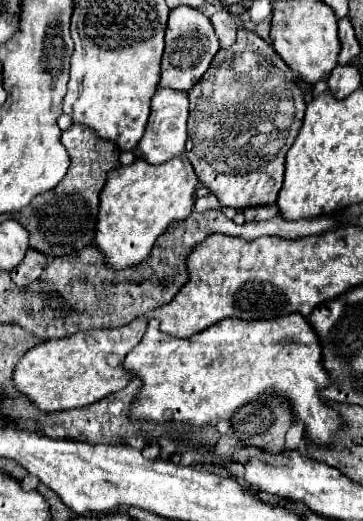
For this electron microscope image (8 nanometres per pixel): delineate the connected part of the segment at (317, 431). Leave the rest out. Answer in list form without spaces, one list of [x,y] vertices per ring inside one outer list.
[[[290,314],[276,320],[252,320],[252,322],[224,318],[190,338],[176,338],[170,334],[162,334],[158,330],[156,320],[152,320],[148,324],[148,334],[144,334],[142,342],[126,356],[124,366],[144,380],[144,386],[132,406],[134,418],[142,418],[150,422],[168,422],[174,418],[174,420],[184,420],[192,426],[206,426],[206,424],[216,426],[220,418],[230,420],[232,414],[240,406],[248,404],[252,398],[264,392],[276,392],[292,402],[294,418],[296,422],[304,424],[306,436],[312,442],[328,444],[328,432],[332,432],[332,428],[336,430],[342,428],[336,410],[328,408],[318,396],[318,390],[326,388],[330,384],[330,378],[326,376],[326,370],[320,364],[320,344],[316,340],[316,334],[312,332],[308,320],[298,314]]]

